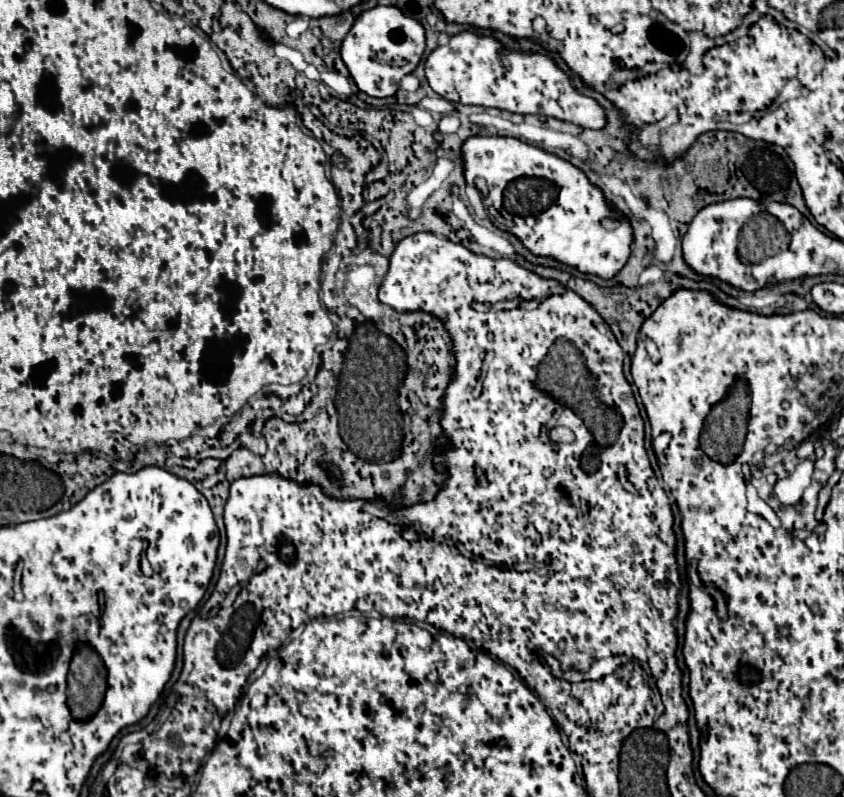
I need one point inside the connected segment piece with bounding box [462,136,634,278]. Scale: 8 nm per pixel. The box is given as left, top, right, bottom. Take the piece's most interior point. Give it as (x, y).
(547, 202)

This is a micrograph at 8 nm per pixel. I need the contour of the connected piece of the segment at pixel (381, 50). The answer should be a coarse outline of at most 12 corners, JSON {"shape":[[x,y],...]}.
{"shape":[[396,6],[356,18],[340,56],[362,92],[396,94],[423,26]]}

